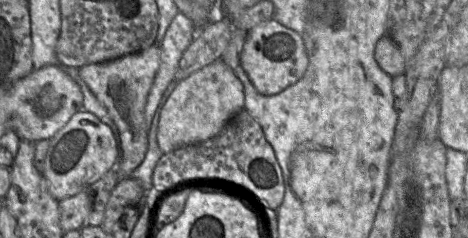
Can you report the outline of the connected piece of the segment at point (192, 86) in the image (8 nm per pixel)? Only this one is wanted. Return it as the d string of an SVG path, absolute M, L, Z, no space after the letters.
M222 59L193 72L176 84L161 110L157 130L160 150L167 154L179 147L214 137L244 109L244 101L242 83Z

